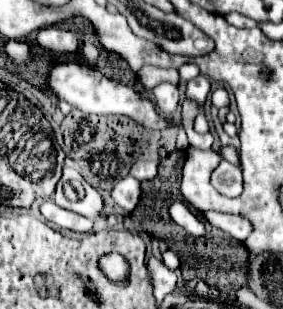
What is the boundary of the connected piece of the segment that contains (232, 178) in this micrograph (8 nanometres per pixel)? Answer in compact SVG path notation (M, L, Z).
M222 160L212 174L212 184L224 196L238 196L242 192L242 170Z

